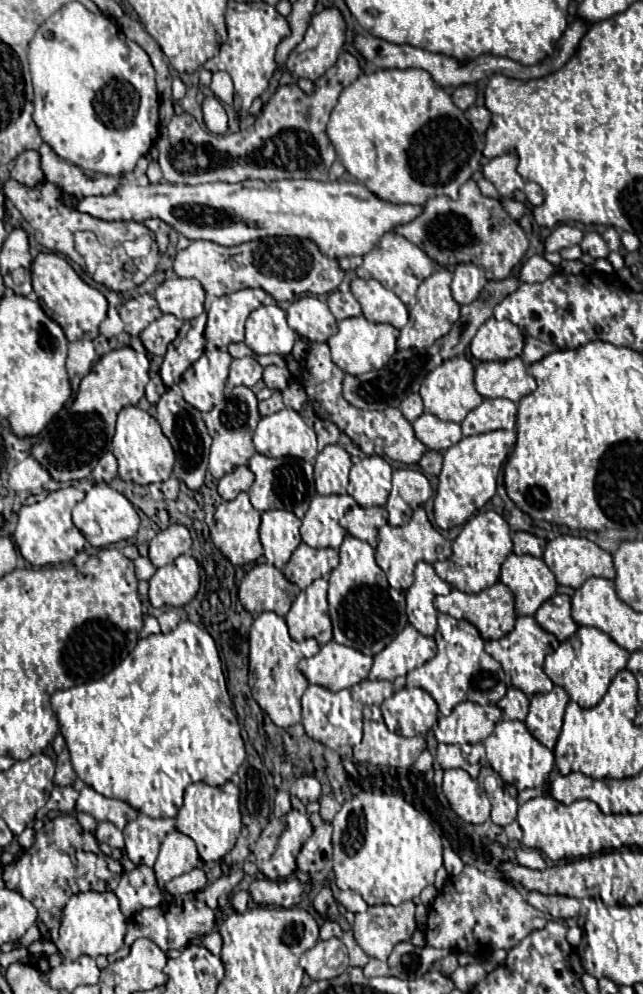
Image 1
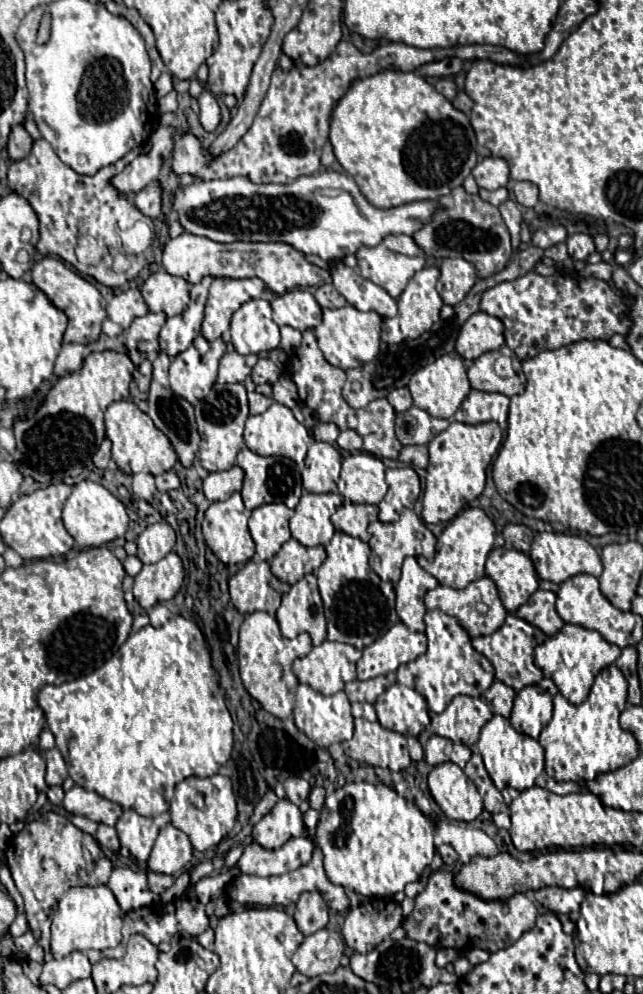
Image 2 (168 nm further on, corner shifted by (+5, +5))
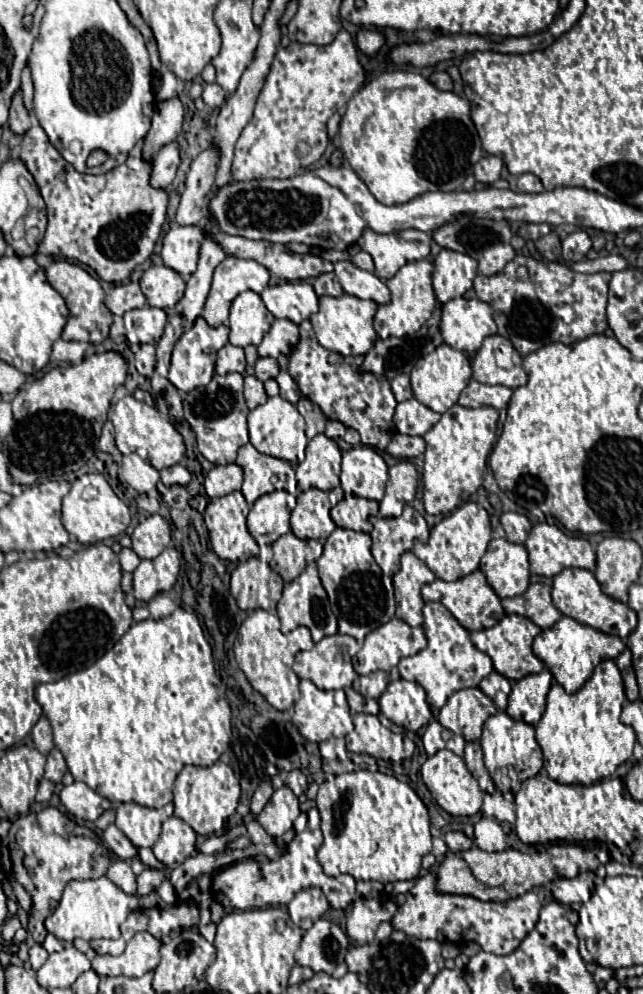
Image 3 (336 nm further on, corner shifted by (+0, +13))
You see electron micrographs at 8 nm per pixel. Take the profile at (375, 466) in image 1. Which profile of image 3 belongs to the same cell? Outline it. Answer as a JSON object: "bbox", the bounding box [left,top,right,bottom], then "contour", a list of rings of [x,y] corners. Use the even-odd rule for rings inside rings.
{"bbox":[340,446,388,502],"contour":[[[356,446],[342,456],[340,482],[344,492],[380,502],[388,482],[388,466],[370,446]]]}

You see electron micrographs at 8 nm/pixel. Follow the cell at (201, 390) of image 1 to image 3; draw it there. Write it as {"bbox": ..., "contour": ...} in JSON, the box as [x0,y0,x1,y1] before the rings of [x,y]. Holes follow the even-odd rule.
{"bbox":[168,316,230,392],"contour":[[[198,316],[194,326],[180,336],[180,340],[176,342],[176,346],[172,350],[172,364],[170,364],[168,380],[182,392],[194,390],[198,386],[206,386],[214,376],[216,352],[228,342],[228,332],[230,332],[228,326],[212,328],[212,326],[208,326],[208,322],[202,316]]]}

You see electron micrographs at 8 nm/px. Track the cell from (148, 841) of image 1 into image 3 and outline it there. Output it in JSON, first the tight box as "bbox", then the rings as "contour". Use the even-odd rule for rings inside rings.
{"bbox":[116,802,173,848],"contour":[[[128,802],[116,806],[116,826],[126,834],[126,838],[138,848],[152,848],[160,836],[162,822],[173,815],[173,803],[161,809],[147,808]]]}

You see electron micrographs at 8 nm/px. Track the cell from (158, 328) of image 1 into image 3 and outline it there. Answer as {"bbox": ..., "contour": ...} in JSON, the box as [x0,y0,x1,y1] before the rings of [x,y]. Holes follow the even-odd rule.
{"bbox":[123,306,166,344],"contour":[[[144,306],[123,315],[126,338],[130,344],[156,344],[166,326],[166,312]]]}

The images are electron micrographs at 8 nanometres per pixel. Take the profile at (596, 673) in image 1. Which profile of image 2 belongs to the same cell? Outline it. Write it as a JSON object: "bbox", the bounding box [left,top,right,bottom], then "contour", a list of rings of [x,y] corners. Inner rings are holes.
{"bbox":[535,624,621,704],"contour":[[[565,624],[555,636],[547,638],[541,646],[535,648],[535,664],[543,670],[547,678],[551,678],[559,692],[571,702],[581,704],[587,700],[587,692],[591,692],[591,684],[595,682],[595,676],[599,670],[611,666],[621,654],[621,648],[615,644],[609,644],[599,632],[587,630],[577,624]]]}

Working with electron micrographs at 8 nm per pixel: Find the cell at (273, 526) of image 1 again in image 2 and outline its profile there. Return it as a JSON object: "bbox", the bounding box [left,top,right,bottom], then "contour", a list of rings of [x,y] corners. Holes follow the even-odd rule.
{"bbox":[249,504,293,562],"contour":[[[263,504],[253,510],[249,518],[249,532],[257,546],[257,556],[271,562],[281,546],[291,538],[289,518],[293,510],[285,504]]]}

